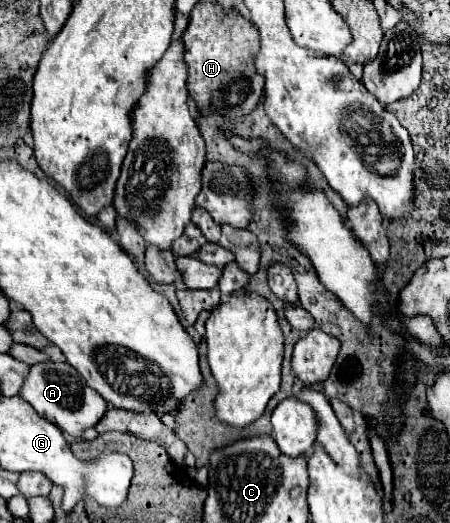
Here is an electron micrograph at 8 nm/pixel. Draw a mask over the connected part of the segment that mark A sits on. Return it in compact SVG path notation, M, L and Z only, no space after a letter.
M52 360L30 366L18 396L26 400L40 416L44 416L58 428L66 430L74 438L80 438L84 428L94 426L108 408L106 400L102 400L102 396L98 396L98 392L94 392L94 388L90 388L86 380L82 380L82 376L78 376L76 368L70 368L70 364L66 362Z

